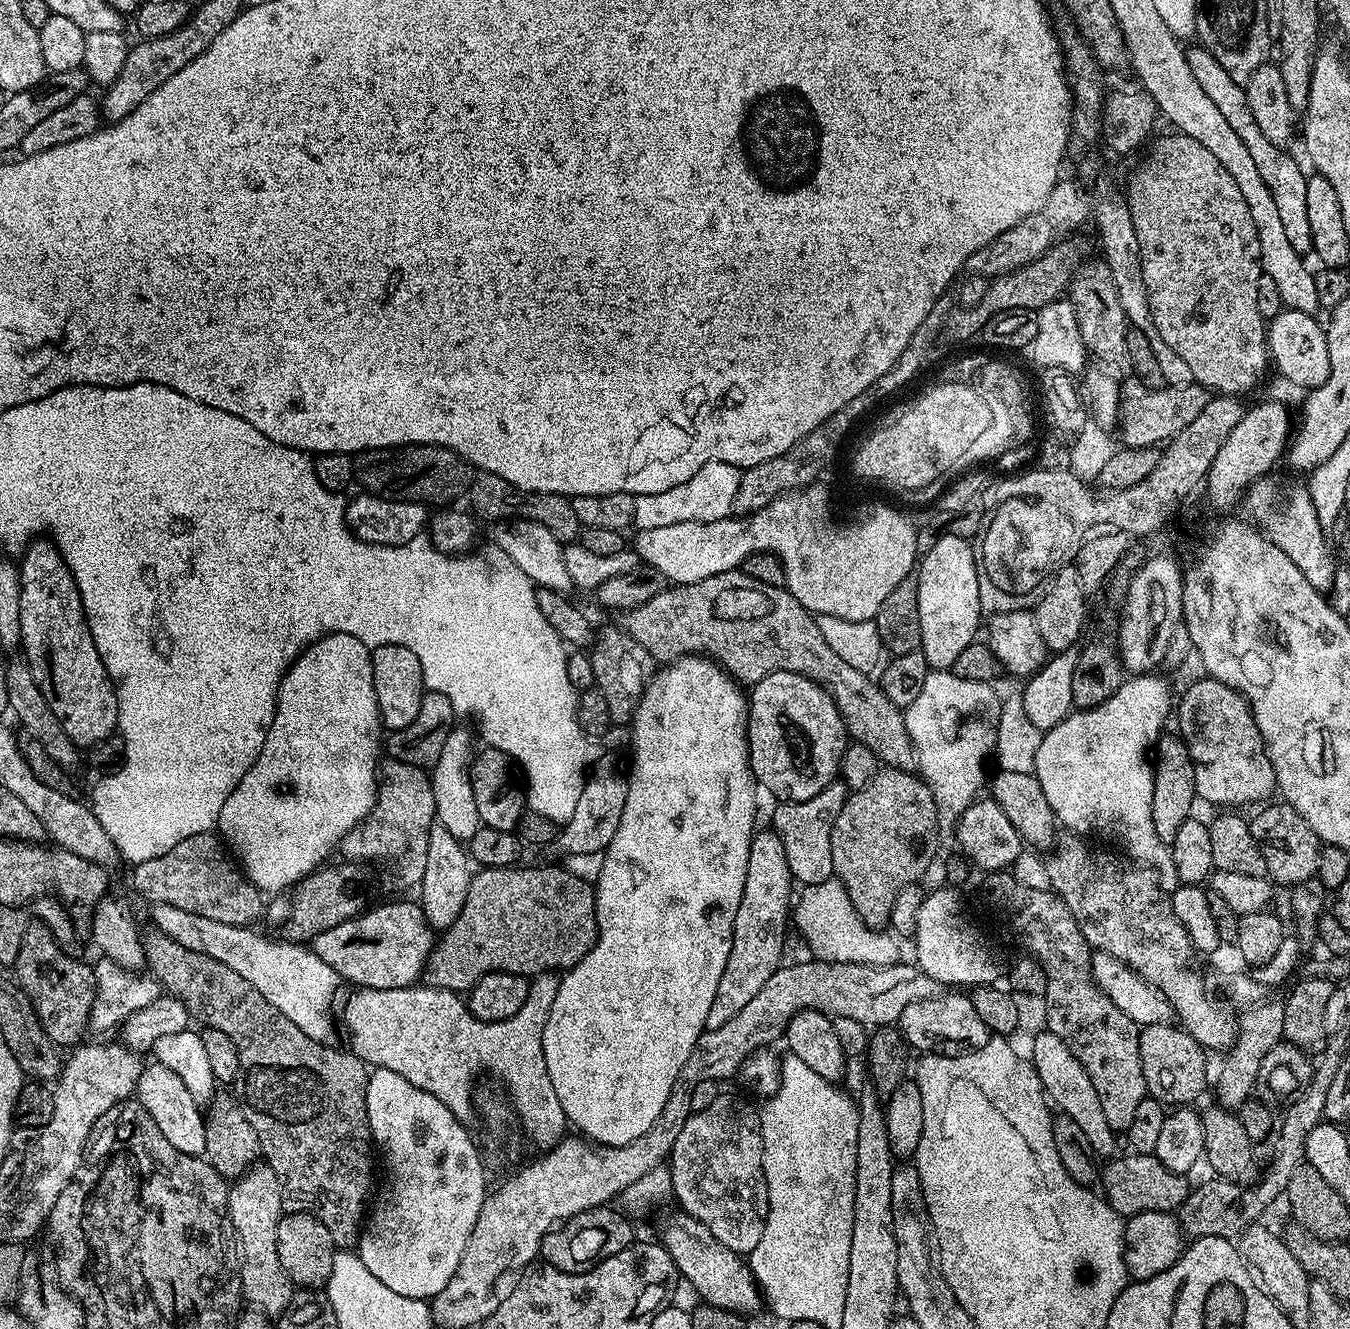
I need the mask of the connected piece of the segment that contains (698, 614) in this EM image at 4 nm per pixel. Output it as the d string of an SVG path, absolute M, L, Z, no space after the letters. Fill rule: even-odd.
M733 570L714 574L714 578L702 578L702 582L666 586L654 594L650 602L642 602L642 606L623 613L622 620L624 631L630 634L630 638L634 638L634 642L643 646L656 662L680 660L686 654L703 654L715 660L741 686L757 684L775 672L793 672L810 677L817 684L823 685L832 696L840 717L844 719L849 737L855 743L874 750L881 765L905 770L913 767L912 739L910 734L906 734L903 711L896 708L890 698L886 698L875 679L868 680L868 672L859 672L850 666L850 662L842 662L842 658L838 658L838 654L826 646L822 630L818 630L816 625L816 616L804 609L802 602L798 602L798 598L794 598L794 594L790 594L787 588L766 586L742 570Z

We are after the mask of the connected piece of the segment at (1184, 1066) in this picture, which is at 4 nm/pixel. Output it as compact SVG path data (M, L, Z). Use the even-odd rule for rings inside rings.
M1175 1023L1143 1025L1140 1029L1140 1053L1148 1096L1165 1106L1191 1105L1191 1100L1198 1099L1207 1084L1209 1087L1210 1072L1208 1076L1205 1048Z

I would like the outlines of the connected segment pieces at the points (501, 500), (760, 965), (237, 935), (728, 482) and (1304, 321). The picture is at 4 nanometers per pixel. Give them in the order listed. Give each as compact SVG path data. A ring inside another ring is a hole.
M477 471L468 487L466 503L481 521L484 519L499 522L509 518L533 520L546 526L546 530L550 530L550 534L554 534L554 538L558 538L561 542L575 541L580 535L580 523L578 517L574 515L574 506L569 497L559 496L557 492L524 492L506 482L506 478L498 474Z
M774 830L757 831L750 842L750 862L746 862L746 886L742 890L742 902L738 902L738 914L734 918L730 958L726 958L726 970L722 970L722 982L718 982L718 994L714 994L714 1006L710 1006L710 1014L706 1014L706 1029L726 1026L762 986L766 986L770 974L774 974L782 966L784 956L784 931L790 928L790 900L788 895L794 889L794 881L790 874L790 866L786 862L786 852L782 850L782 840Z
M153 903L152 920L155 931L166 934L178 942L178 946L186 946L186 950L194 950L196 954L206 954L206 958L215 958L230 966L230 970L242 974L270 1006L282 1010L302 1034L314 1038L319 1044L332 1044L332 995L336 987L342 984L336 971L318 954L314 954L311 947L300 942L293 942L287 938L267 940L255 927L242 925L228 925L199 914L192 914L182 910L178 905Z
M708 462L704 463L692 478L671 487L670 490L636 497L635 525L639 529L654 529L658 526L673 525L674 522L718 521L731 515L734 495L741 482L741 471L732 463Z
M1293 308L1281 310L1273 320L1267 321L1266 339L1271 363L1296 388L1311 390L1322 386L1330 378L1330 350L1325 325L1316 321L1310 312Z

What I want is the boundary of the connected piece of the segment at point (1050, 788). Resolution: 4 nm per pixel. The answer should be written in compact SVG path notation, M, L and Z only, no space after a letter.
M1136 674L1125 679L1118 694L1102 702L1102 706L1073 711L1053 728L1045 731L1038 747L1034 775L1042 786L1042 794L1046 794L1046 802L1050 802L1050 810L1054 810L1057 821L1063 827L1065 824L1069 833L1088 838L1093 832L1104 840L1113 840L1117 844L1113 845L1129 860L1151 868L1160 879L1161 888L1171 894L1176 891L1178 881L1169 845L1163 844L1158 834L1154 834L1154 782L1150 753L1165 731L1164 723L1168 720L1168 711L1171 708L1173 711L1174 708L1174 696L1172 700L1167 682L1156 675L1160 674Z

